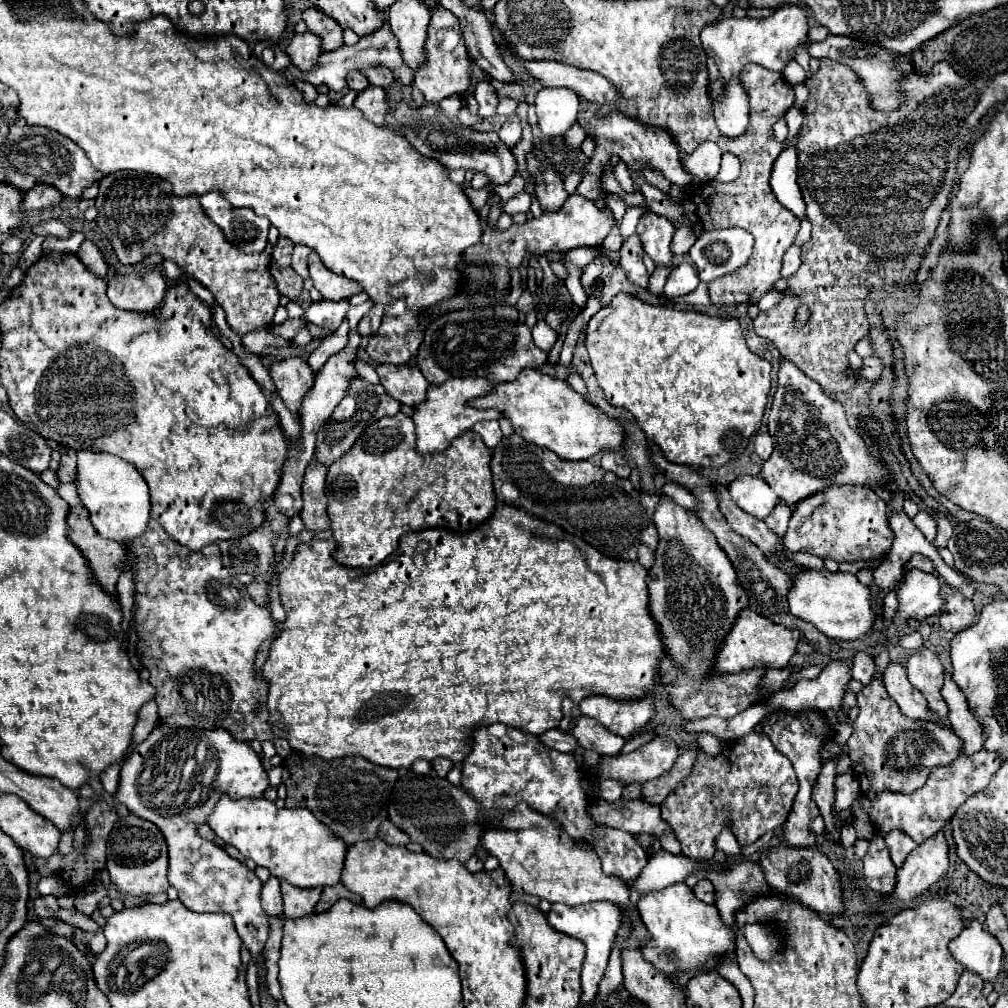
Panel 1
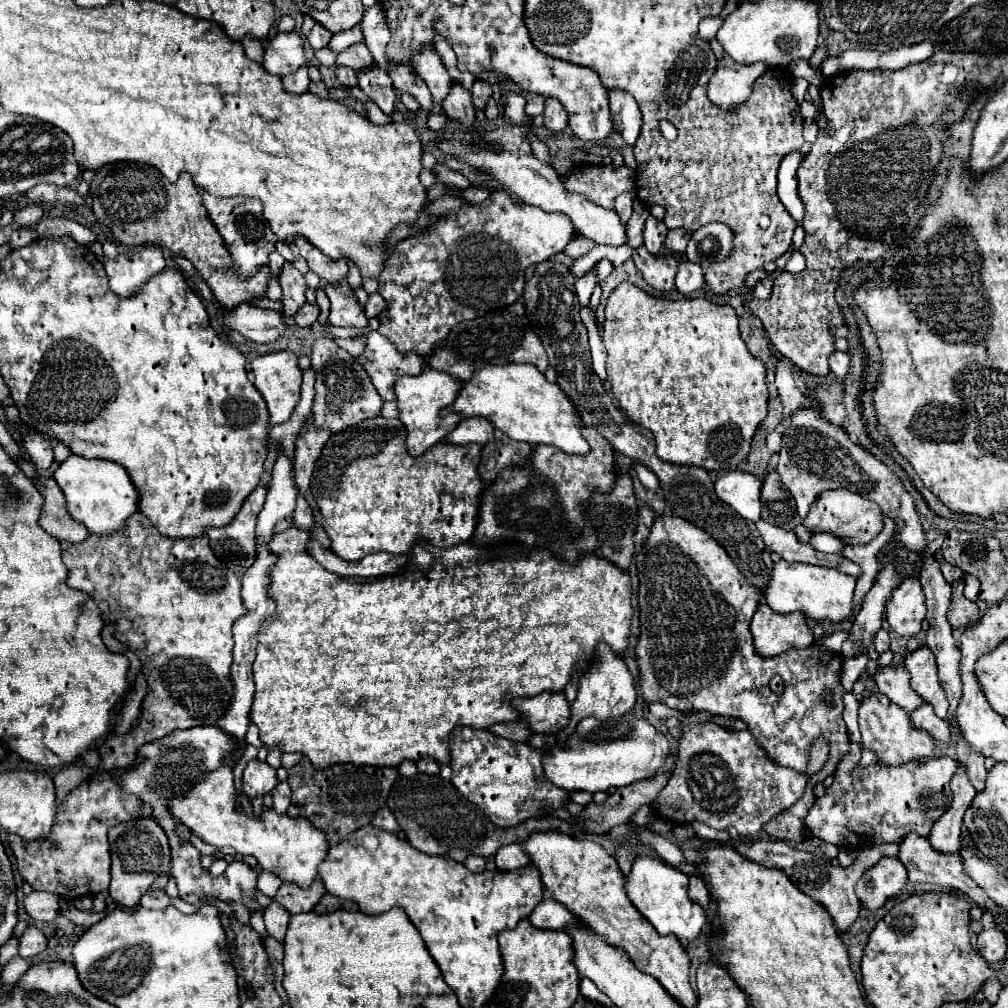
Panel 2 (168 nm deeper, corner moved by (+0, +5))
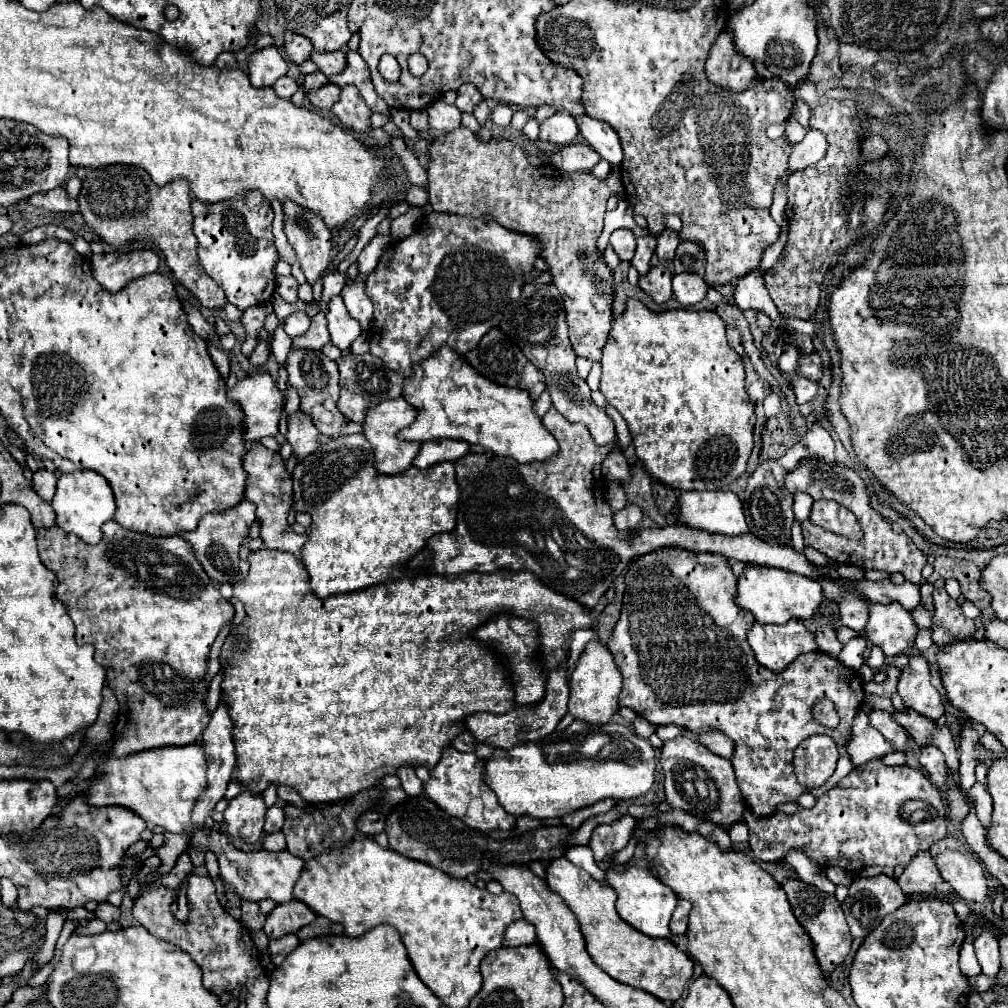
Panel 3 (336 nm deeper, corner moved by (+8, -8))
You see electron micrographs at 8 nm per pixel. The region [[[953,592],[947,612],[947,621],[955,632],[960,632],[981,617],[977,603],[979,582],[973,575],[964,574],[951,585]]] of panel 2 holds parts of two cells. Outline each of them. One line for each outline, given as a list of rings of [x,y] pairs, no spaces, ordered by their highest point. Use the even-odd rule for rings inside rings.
[[[964,574],[963,575],[965,588],[964,588],[964,595],[967,599],[972,602],[976,602],[978,600],[978,593],[979,593],[979,582],[976,577],[973,575]]]
[[[964,578],[956,579],[951,585],[953,592],[951,604],[947,612],[947,621],[955,632],[960,632],[978,621],[981,617],[977,603],[970,601],[964,595]]]

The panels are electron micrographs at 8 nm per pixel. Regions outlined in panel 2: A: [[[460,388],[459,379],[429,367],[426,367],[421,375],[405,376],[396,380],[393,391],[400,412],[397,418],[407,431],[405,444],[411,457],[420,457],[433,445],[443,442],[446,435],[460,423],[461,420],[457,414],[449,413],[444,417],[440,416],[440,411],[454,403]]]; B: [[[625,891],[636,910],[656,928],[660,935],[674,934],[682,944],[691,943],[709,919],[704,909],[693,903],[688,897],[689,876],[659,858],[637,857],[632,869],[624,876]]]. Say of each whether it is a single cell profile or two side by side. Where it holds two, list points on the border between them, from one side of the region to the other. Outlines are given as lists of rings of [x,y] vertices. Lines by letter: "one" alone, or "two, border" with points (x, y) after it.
A: one
B: one

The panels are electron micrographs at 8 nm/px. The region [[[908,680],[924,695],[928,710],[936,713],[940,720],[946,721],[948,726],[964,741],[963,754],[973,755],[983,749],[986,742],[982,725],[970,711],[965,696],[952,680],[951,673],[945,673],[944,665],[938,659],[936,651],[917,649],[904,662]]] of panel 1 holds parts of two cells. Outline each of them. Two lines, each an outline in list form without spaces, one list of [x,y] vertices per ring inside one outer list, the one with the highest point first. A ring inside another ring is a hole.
[[[917,649],[904,662],[908,680],[924,695],[928,710],[946,721],[949,708],[941,691],[945,681],[945,668],[936,651]]]
[[[945,673],[941,694],[949,708],[946,722],[964,741],[963,754],[973,755],[982,750],[986,742],[982,725],[970,711],[965,696],[952,680],[951,673]]]

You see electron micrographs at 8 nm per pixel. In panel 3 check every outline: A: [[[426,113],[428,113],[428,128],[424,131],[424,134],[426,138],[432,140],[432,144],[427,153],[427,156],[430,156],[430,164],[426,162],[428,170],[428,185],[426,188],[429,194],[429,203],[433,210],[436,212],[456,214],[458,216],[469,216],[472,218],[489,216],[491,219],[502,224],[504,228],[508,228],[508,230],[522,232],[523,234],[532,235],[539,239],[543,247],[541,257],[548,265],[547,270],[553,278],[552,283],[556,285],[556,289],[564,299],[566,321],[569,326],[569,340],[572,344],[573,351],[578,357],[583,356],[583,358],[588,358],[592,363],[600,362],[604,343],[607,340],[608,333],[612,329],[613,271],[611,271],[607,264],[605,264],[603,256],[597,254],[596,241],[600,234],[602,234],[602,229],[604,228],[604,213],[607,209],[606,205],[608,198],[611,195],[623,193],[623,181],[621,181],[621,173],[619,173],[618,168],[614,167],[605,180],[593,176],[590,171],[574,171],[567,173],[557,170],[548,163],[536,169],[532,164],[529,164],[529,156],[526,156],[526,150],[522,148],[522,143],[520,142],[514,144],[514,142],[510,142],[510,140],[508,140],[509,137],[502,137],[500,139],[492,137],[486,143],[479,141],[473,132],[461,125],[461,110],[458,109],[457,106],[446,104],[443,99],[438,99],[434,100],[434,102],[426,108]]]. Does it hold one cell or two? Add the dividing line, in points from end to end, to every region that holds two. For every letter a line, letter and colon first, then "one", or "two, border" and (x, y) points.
A: two, border (461, 125), (446, 131), (438, 139), (432, 140)

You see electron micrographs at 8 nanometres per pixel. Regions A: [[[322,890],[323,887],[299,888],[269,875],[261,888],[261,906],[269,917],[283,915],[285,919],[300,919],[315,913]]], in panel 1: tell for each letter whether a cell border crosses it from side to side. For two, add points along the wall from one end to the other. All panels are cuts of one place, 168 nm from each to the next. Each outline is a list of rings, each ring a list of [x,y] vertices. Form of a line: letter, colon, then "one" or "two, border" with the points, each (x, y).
A: two, border (281, 881), (280, 892), (283, 914)

